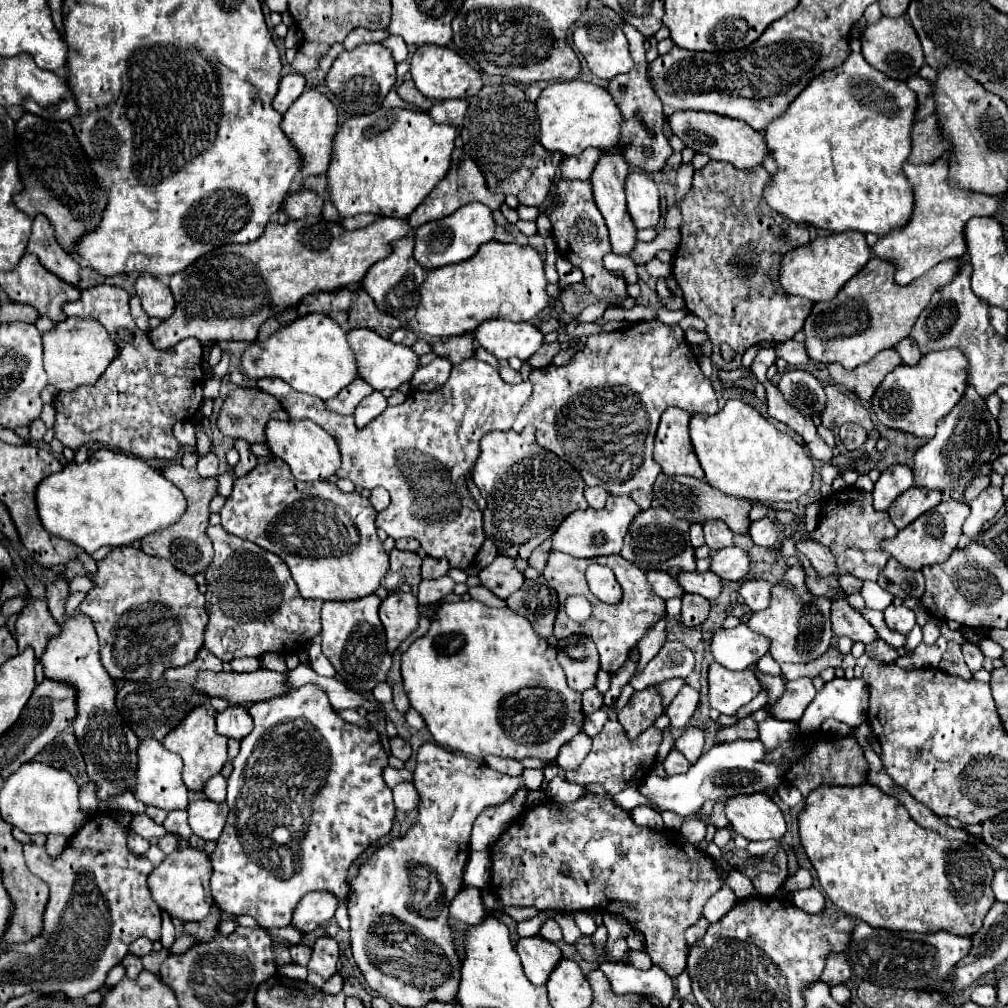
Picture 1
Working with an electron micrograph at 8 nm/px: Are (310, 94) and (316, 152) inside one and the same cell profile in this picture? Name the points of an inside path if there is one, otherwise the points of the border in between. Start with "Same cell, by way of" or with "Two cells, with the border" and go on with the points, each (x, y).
Same cell, by way of (308, 120)

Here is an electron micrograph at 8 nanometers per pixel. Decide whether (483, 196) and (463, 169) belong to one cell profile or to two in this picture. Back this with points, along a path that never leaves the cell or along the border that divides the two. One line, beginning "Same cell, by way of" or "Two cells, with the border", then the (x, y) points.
Same cell, by way of (469, 185)

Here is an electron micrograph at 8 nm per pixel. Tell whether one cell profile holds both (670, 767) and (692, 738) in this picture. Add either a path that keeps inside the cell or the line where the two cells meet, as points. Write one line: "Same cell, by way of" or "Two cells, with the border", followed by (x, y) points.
Two cells, with the border (673, 750), (677, 750), (679, 751), (679, 753), (682, 753), (692, 764)

